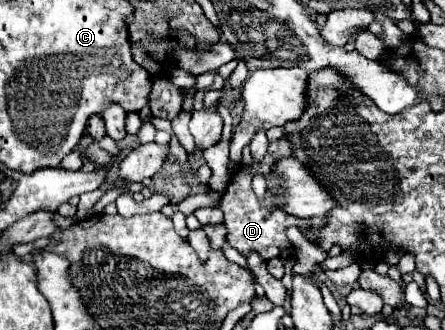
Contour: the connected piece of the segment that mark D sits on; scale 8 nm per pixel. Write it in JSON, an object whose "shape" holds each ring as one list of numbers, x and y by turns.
{"shape":[[265,154,265,158,261,162,253,162,249,168,245,168,243,164,235,170,235,174,231,176,231,182,221,198,221,210,225,214,225,226,229,230,229,244,239,250,243,256,247,256,249,252,257,252,263,260,271,260,277,258,283,250,291,248,293,244,287,240,285,230,295,226,299,228,303,234,309,234,313,230,313,222,305,220,305,218,297,218,291,216,287,212,281,210,281,206,277,206,271,198,271,192,267,190,265,200,259,200,251,188,251,180,255,174,263,174,267,180,273,178,273,168,277,164,277,158,273,158,271,154]]}

